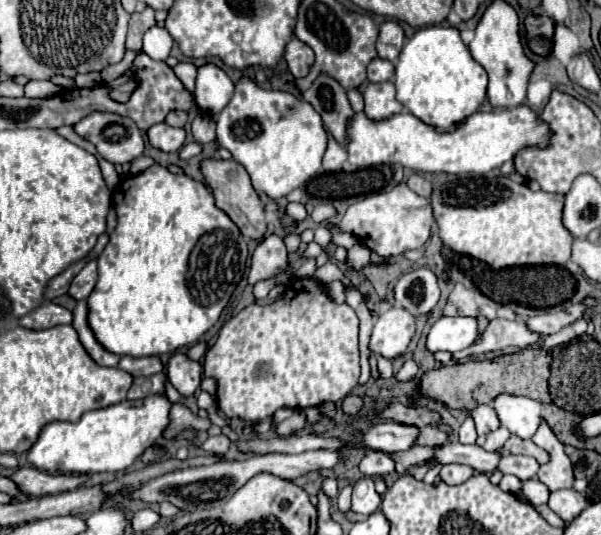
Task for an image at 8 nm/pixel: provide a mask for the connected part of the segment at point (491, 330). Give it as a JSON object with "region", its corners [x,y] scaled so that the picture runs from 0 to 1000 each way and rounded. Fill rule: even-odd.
{"region":[[[820,596],[804,622],[804,634],[794,645],[784,645],[770,660],[757,660],[757,671],[790,664],[790,660],[810,660],[810,656],[827,656],[840,652],[847,645],[857,645],[864,652],[890,649],[907,626],[884,619],[874,604],[864,600],[844,600],[844,596]]]}

